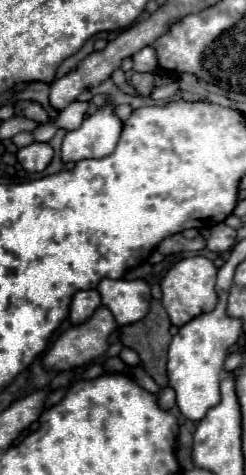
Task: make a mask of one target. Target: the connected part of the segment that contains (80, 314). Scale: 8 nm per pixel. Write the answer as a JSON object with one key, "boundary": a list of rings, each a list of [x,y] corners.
{"boundary":[[[80,290],[72,298],[70,304],[70,320],[74,324],[80,324],[92,316],[92,312],[100,306],[100,294],[98,290]]]}

